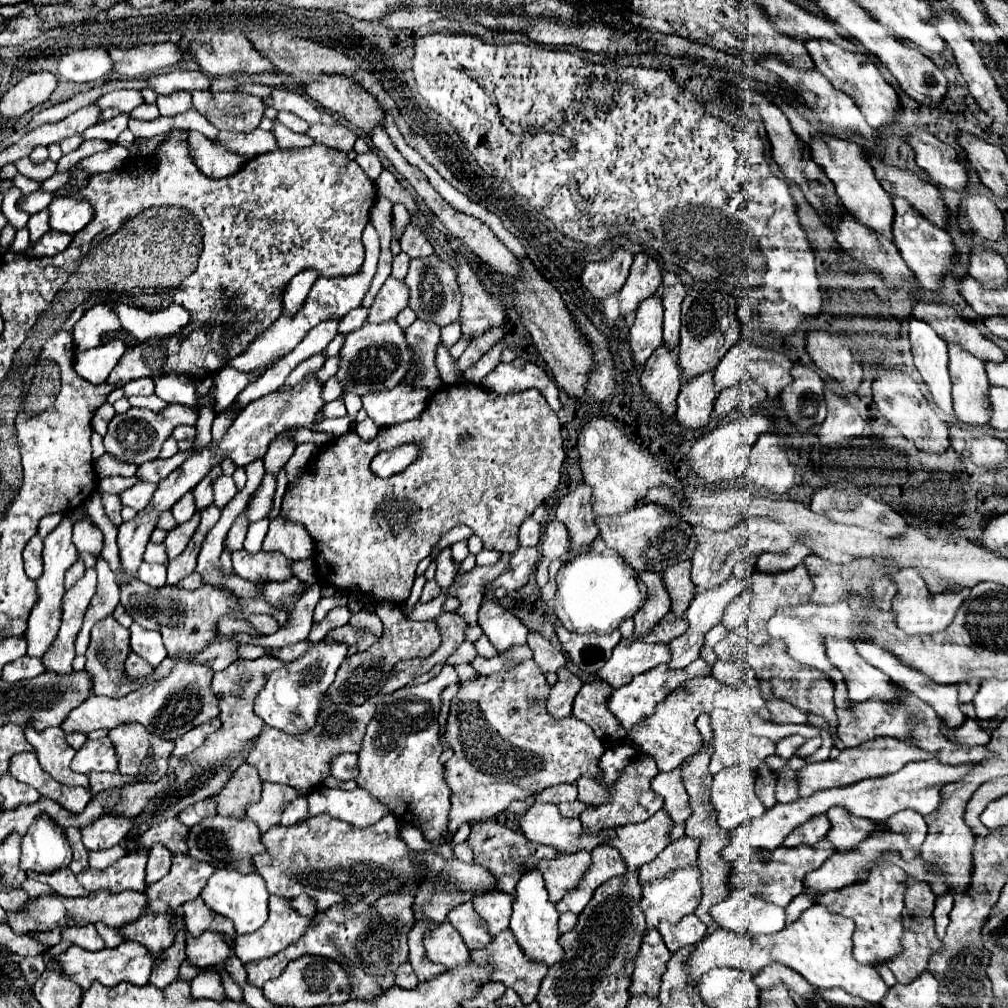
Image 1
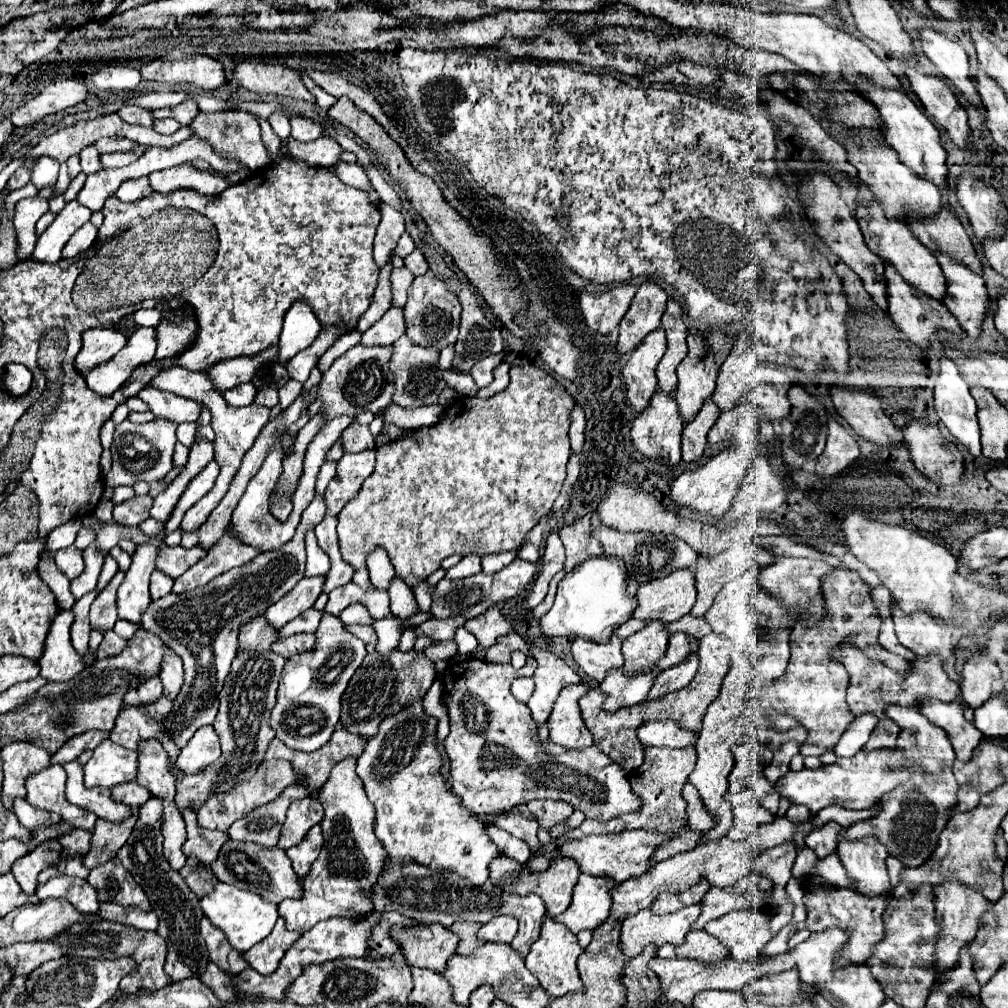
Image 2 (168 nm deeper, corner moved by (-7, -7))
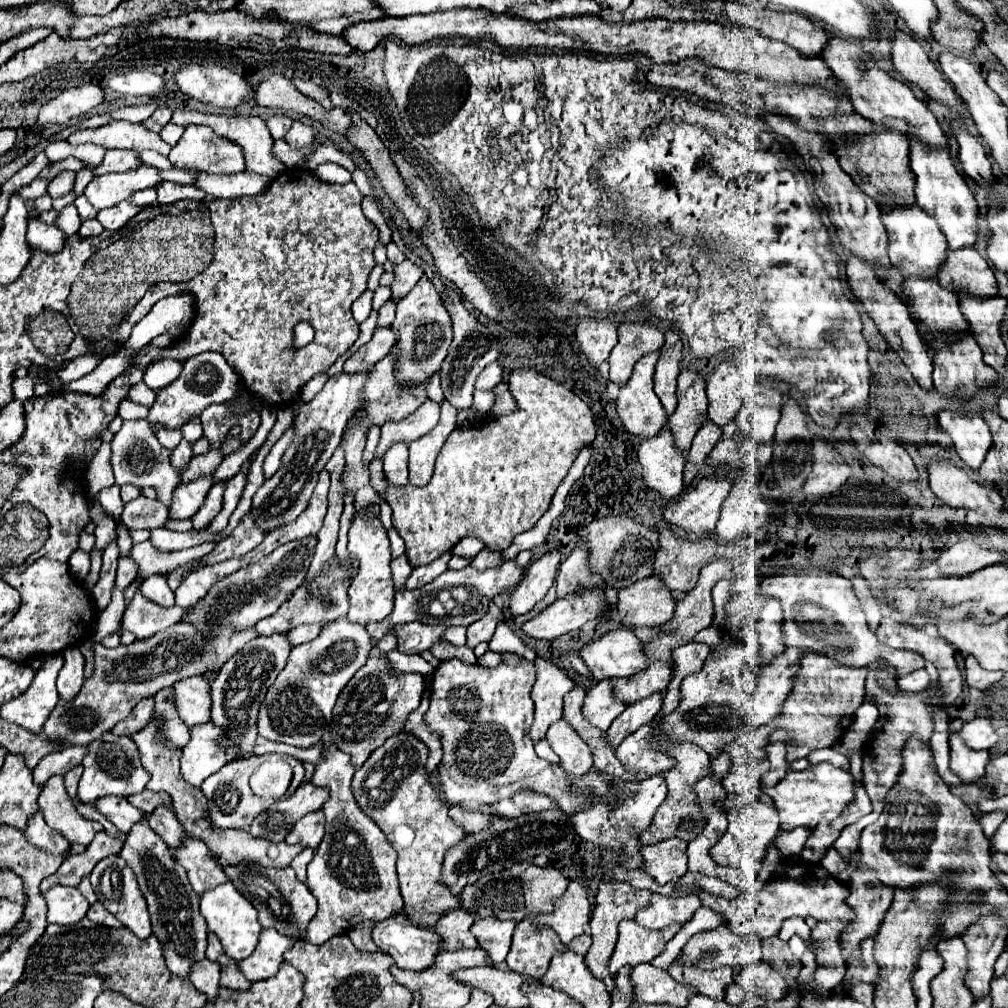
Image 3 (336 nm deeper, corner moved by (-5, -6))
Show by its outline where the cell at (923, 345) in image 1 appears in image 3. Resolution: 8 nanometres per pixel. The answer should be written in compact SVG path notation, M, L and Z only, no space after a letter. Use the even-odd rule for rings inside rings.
M944 409L938 413L938 425L944 433L952 437L960 459L968 467L978 469L988 449L992 447L992 437L990 437L990 429L986 421L974 411Z

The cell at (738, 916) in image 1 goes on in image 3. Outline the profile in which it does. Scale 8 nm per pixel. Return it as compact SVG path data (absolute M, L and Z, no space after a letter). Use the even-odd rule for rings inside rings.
M726 925L690 937L682 953L686 957L684 959L686 963L690 961L704 969L714 969L720 965L744 967L762 961L760 937L758 935L740 937Z

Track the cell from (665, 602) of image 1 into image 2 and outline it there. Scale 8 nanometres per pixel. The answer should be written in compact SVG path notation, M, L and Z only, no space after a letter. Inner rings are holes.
M648 622L644 630L622 640L622 656L624 656L624 676L636 676L640 672L648 672L656 662L664 656L668 648L668 634L664 630L664 622Z

